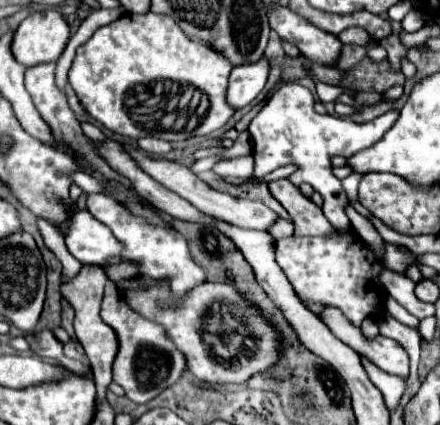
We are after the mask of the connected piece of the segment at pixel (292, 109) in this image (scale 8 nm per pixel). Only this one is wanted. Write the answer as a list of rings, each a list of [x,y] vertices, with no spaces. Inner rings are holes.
[[[287,84],[279,88],[271,100],[261,108],[261,112],[251,120],[249,132],[255,142],[253,158],[255,158],[255,178],[261,178],[281,166],[287,164],[297,164],[299,170],[289,176],[289,180],[299,186],[299,184],[309,183],[313,190],[317,190],[323,196],[323,214],[325,218],[337,226],[337,230],[349,230],[349,218],[345,214],[345,208],[349,206],[349,198],[343,190],[341,180],[337,180],[331,174],[331,156],[343,156],[349,158],[373,146],[397,120],[399,112],[391,110],[373,122],[367,124],[355,124],[349,118],[341,116],[329,116],[329,114],[317,114],[315,108],[315,98],[313,94],[299,86],[299,84]]]

